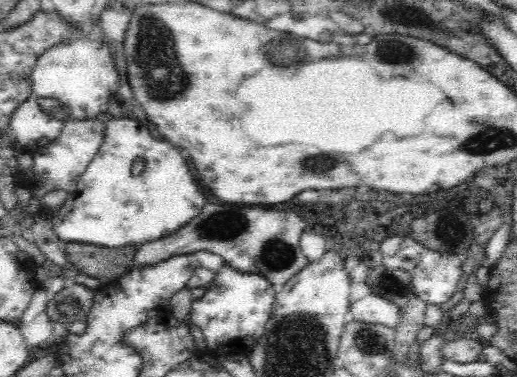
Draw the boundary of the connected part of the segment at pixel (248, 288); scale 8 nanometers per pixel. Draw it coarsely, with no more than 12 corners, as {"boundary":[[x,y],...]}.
{"boundary":[[224,261],[190,323],[208,351],[249,355],[277,293]]}

